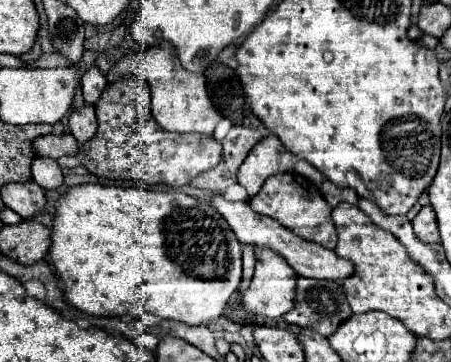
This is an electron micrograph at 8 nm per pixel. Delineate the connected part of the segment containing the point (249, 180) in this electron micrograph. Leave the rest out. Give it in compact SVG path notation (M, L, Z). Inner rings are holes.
M269 133L249 151L245 163L239 167L239 183L249 195L255 195L265 179L279 171L293 171L293 155L281 145L277 135Z

